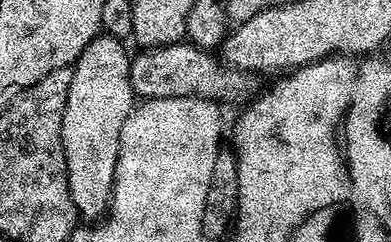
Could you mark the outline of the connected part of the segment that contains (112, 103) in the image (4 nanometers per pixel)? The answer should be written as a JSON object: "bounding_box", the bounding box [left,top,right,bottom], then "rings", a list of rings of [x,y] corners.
{"bounding_box":[61,33,137,220],"rings":[[[100,33],[94,38],[75,61],[73,84],[69,84],[69,96],[65,96],[61,144],[65,148],[69,192],[76,211],[87,220],[102,219],[110,207],[121,128],[137,105],[131,86],[132,55],[123,46],[126,45],[110,34]]]}

